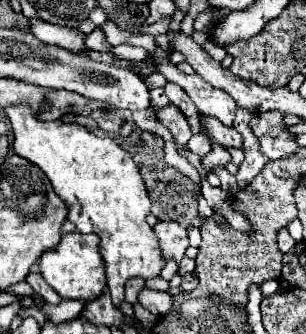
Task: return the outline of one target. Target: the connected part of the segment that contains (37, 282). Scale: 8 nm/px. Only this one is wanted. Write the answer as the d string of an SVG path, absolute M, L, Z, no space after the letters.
M30 273L30 275L26 277L26 281L32 285L32 289L34 289L44 301L48 301L48 303L52 303L52 305L56 305L56 303L62 301L62 297L44 281L44 277L42 277L40 273Z

